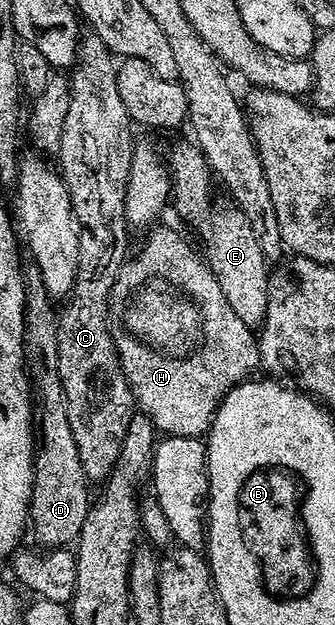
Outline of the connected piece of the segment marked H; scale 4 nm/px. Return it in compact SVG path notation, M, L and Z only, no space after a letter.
M139 248L134 251L133 260L124 262L122 268L119 269L117 280L111 289L111 335L115 341L125 376L129 380L132 392L135 393L138 409L146 414L160 431L163 429L163 432L171 434L203 436L210 431L211 421L215 418L215 413L219 411L219 404L227 395L227 391L238 386L248 376L254 375L251 373L254 372L255 366L257 370L260 365L257 334L252 327L247 326L245 320L241 320L241 316L237 316L237 312L233 312L229 300L225 298L225 292L203 290L203 294L199 294L199 290L191 290L191 286L187 286L187 282L179 278L179 266L167 266L167 270L155 270L155 274L151 274L151 266L159 266L159 258L143 258L143 250Z

